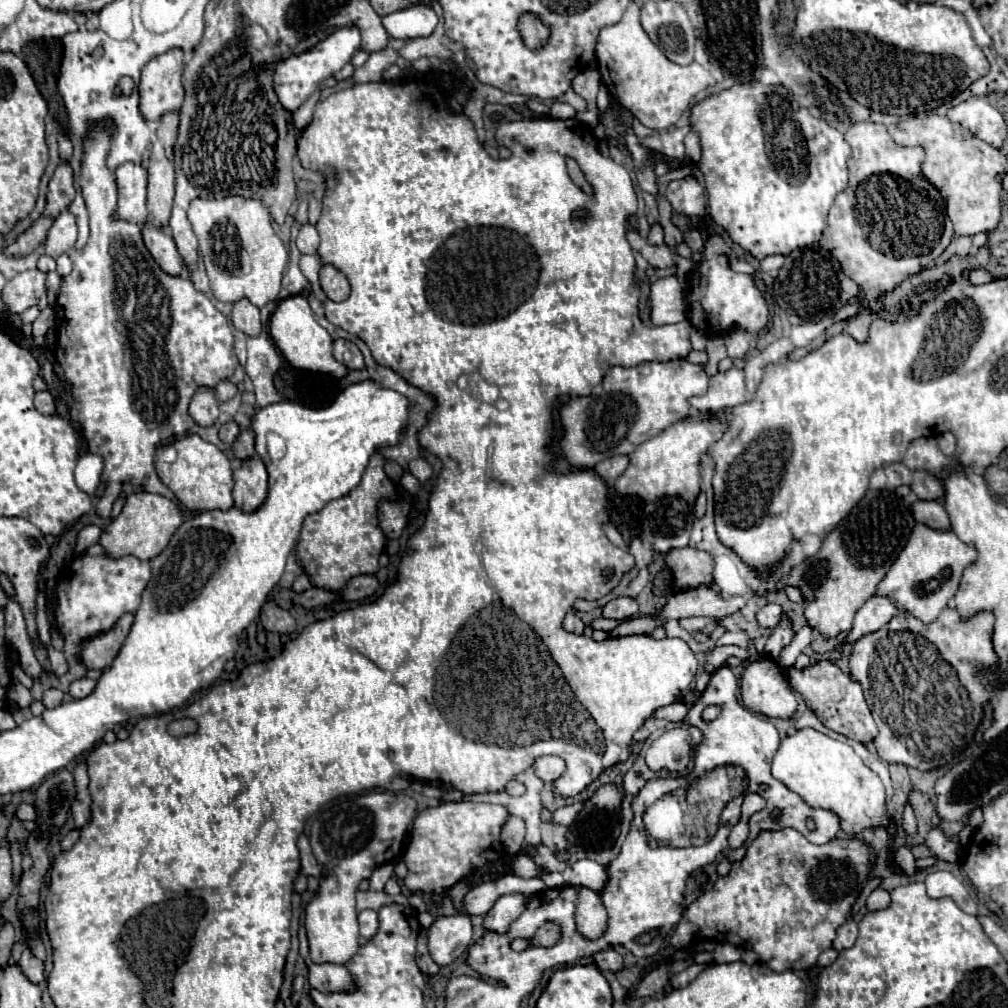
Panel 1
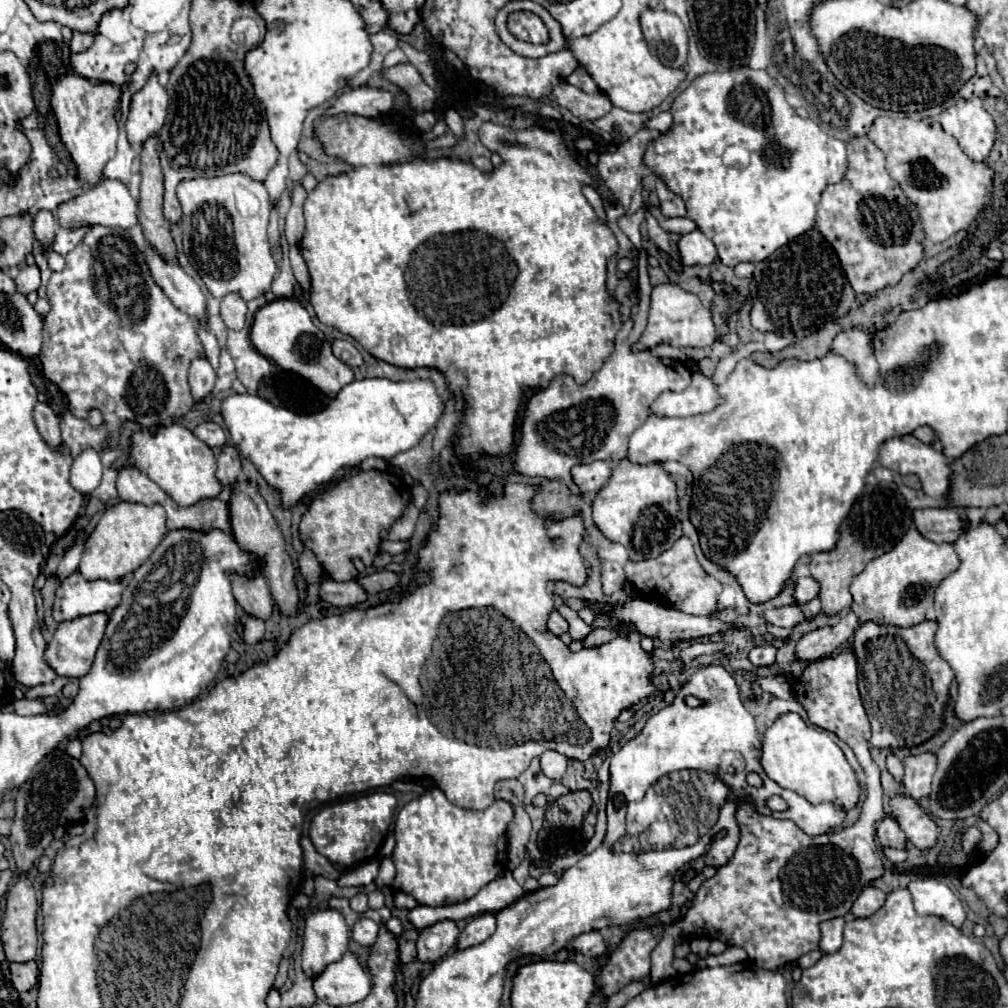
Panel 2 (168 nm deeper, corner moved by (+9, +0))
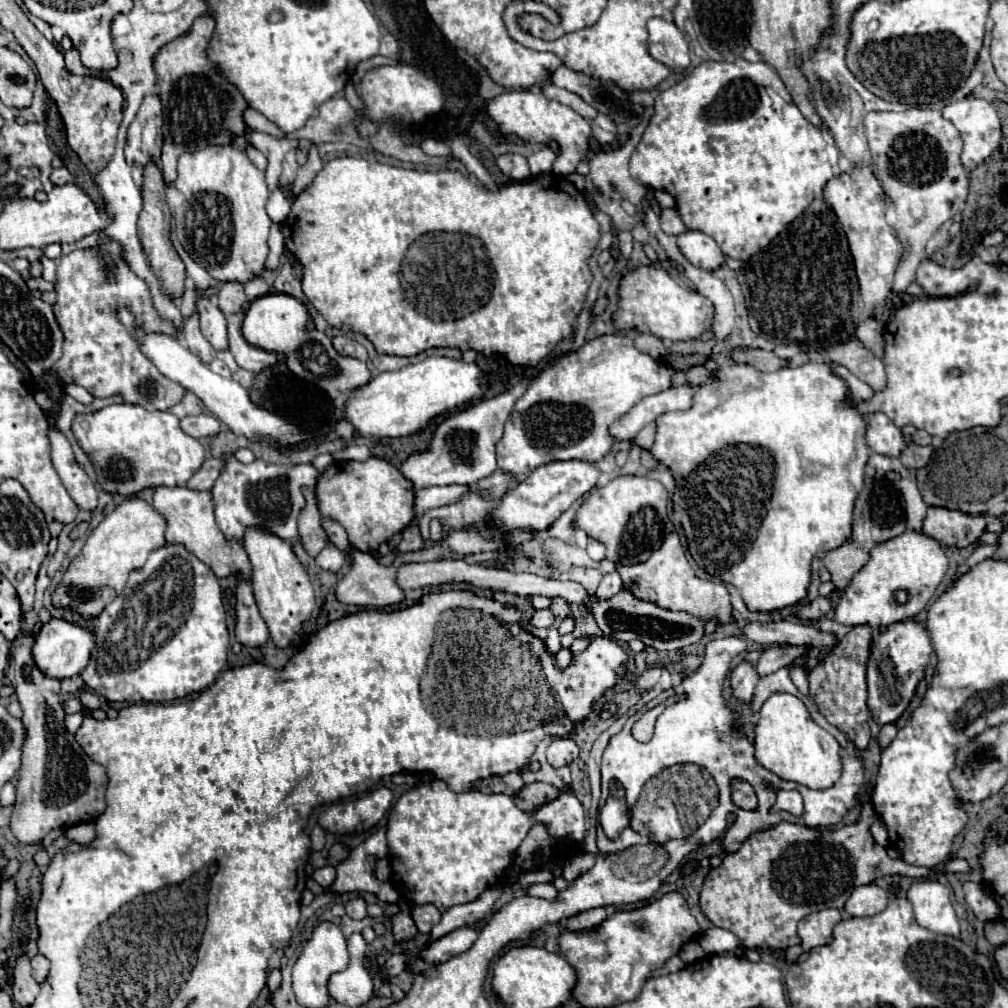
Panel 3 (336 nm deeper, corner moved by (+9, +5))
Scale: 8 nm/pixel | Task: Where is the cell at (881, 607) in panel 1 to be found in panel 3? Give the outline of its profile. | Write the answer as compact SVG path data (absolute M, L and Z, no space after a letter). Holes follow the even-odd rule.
M779 645L779 647L771 647L767 651L761 653L761 657L757 659L757 673L759 675L769 675L781 667L789 667L791 663L803 659L809 653L811 645Z

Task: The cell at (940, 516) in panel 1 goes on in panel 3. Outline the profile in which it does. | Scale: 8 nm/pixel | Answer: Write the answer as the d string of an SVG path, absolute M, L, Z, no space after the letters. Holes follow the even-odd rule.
M929 507L923 533L945 547L967 547L987 529L987 515L969 515L945 507Z

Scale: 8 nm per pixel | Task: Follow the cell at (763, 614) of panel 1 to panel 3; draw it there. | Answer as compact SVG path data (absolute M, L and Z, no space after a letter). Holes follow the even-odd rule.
M817 597L817 599L813 599L811 603L801 605L799 611L797 611L795 615L797 615L799 619L811 619L811 621L817 621L817 619L821 619L829 609L831 609L829 599L827 599L827 597Z

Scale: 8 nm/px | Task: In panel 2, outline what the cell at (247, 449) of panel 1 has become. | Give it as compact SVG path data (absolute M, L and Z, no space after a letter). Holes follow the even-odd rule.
M225 446L217 458L217 480L221 484L237 482L241 474L241 460L239 452L233 446Z

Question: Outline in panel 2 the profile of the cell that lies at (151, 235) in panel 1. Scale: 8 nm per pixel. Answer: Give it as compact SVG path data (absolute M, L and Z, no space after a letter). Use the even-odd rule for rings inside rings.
M149 248L147 252L147 264L153 274L153 280L181 312L197 318L203 324L209 322L205 294L201 292L199 284L183 272L181 266L165 262L153 248Z

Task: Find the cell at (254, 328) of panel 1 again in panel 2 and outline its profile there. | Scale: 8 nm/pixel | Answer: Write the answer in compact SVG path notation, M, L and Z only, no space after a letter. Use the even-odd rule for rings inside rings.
M227 294L221 300L221 318L231 330L241 330L245 326L245 314L247 314L247 304L241 296L237 294Z

